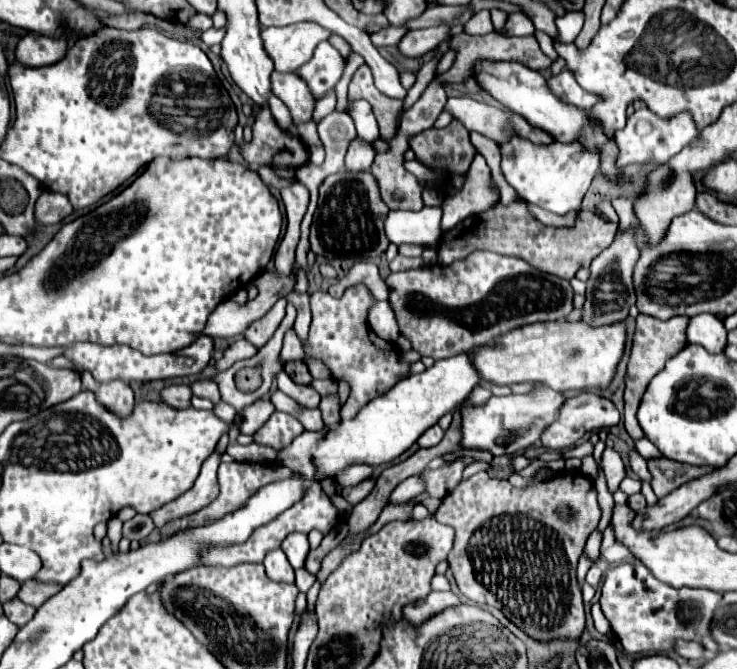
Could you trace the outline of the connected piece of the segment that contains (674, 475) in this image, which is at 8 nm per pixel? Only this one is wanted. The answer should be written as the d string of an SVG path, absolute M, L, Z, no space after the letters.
M666 457L648 459L648 469L652 473L652 489L658 497L664 497L680 485L714 471L714 467L692 467Z

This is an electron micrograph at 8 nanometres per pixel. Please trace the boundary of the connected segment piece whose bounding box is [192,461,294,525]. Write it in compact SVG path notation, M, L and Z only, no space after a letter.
M221 463L218 468L217 478L219 483L219 495L206 505L206 509L200 509L192 515L194 523L214 523L218 519L222 519L226 513L234 513L240 507L246 505L246 501L264 485L274 483L274 481L282 481L282 479L290 479L292 477L292 469L280 465L280 463Z

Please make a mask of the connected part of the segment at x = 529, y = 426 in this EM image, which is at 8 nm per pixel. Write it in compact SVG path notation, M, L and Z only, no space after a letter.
M536 383L532 393L492 397L482 407L472 405L468 409L462 409L462 445L464 449L470 449L470 447L488 449L494 457L520 453L526 447L534 445L540 439L542 431L552 421L556 421L564 401L566 397L562 393L556 393L554 389L542 383Z

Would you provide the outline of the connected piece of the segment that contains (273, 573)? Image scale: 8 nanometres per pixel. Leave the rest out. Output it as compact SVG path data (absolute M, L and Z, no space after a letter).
M274 549L264 557L264 567L266 573L272 581L278 583L294 583L294 569L288 565L288 559L284 557L282 549Z

